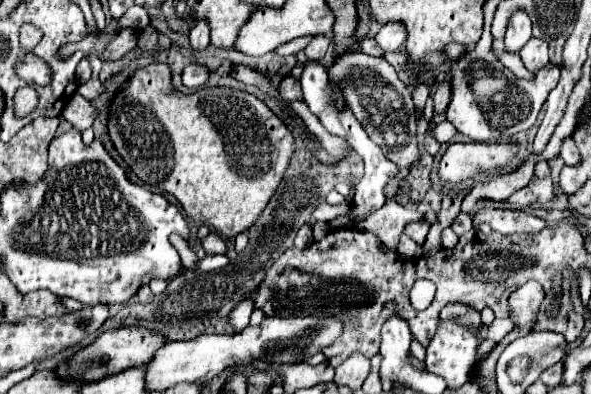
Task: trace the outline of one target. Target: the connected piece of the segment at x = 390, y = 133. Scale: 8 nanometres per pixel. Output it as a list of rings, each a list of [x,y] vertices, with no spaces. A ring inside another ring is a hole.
[[[345,51],[329,67],[329,81],[339,87],[345,103],[353,109],[361,127],[367,131],[373,143],[381,147],[389,161],[403,167],[413,167],[419,159],[415,139],[415,107],[411,89],[397,77],[397,71],[385,61],[385,57],[373,57],[363,51]]]

